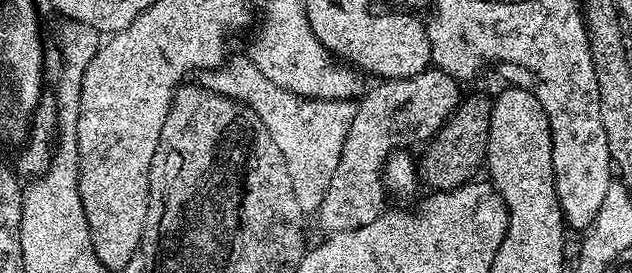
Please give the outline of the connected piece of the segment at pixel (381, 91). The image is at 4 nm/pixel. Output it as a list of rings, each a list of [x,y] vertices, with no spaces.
[[[429,68],[422,74],[415,74],[412,78],[385,78],[375,84],[377,86],[373,90],[372,87],[365,89],[362,97],[356,102],[354,124],[350,124],[350,132],[346,132],[346,144],[342,144],[338,168],[334,168],[334,176],[330,176],[330,184],[326,188],[318,211],[320,226],[324,229],[325,235],[346,232],[350,228],[362,228],[362,224],[370,224],[370,220],[384,213],[386,183],[382,175],[388,155],[401,148],[408,148],[411,142],[423,143],[431,139],[460,105],[462,97],[461,91],[456,91],[457,83],[435,68]]]

